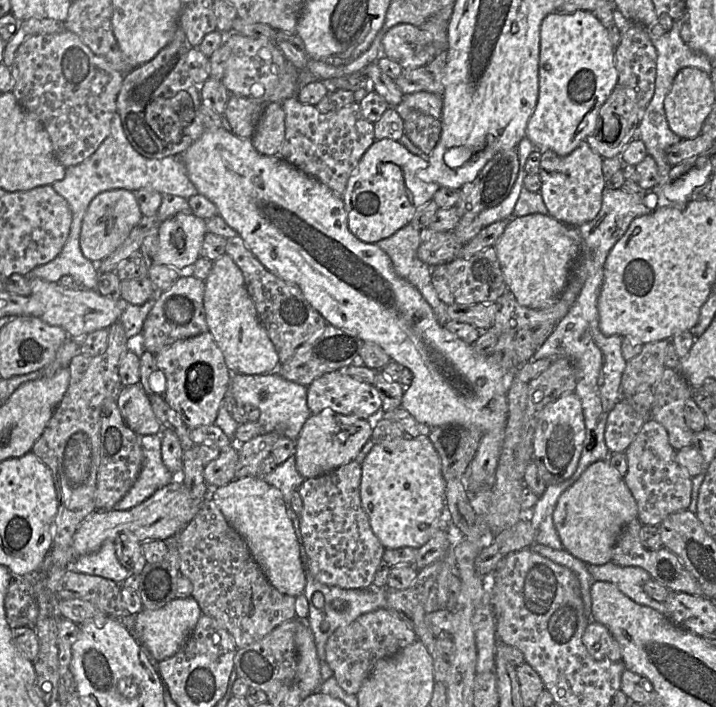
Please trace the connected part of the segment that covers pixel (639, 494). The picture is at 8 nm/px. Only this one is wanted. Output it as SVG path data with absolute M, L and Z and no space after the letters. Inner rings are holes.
M653 419L644 423L625 451L628 470L624 482L637 503L638 518L643 525L658 526L670 514L689 508L692 477L678 464L676 453L665 428Z

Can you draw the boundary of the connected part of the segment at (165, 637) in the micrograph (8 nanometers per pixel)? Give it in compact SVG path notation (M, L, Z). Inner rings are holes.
M192 597L174 599L157 610L143 609L137 614L134 637L158 663L174 656L185 644L196 627L202 610Z

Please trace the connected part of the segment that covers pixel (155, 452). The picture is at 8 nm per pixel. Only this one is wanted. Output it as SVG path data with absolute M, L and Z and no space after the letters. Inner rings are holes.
M161 434L141 436L141 446L143 464L140 474L129 492L113 507L113 510L130 510L174 481L174 475L162 460Z

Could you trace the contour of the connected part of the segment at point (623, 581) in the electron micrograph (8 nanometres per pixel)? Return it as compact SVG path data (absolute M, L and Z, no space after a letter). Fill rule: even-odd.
M609 561L604 565L588 565L588 571L595 581L610 582L637 604L666 614L664 604L652 599L643 589L644 584L652 579L644 569L620 566Z

